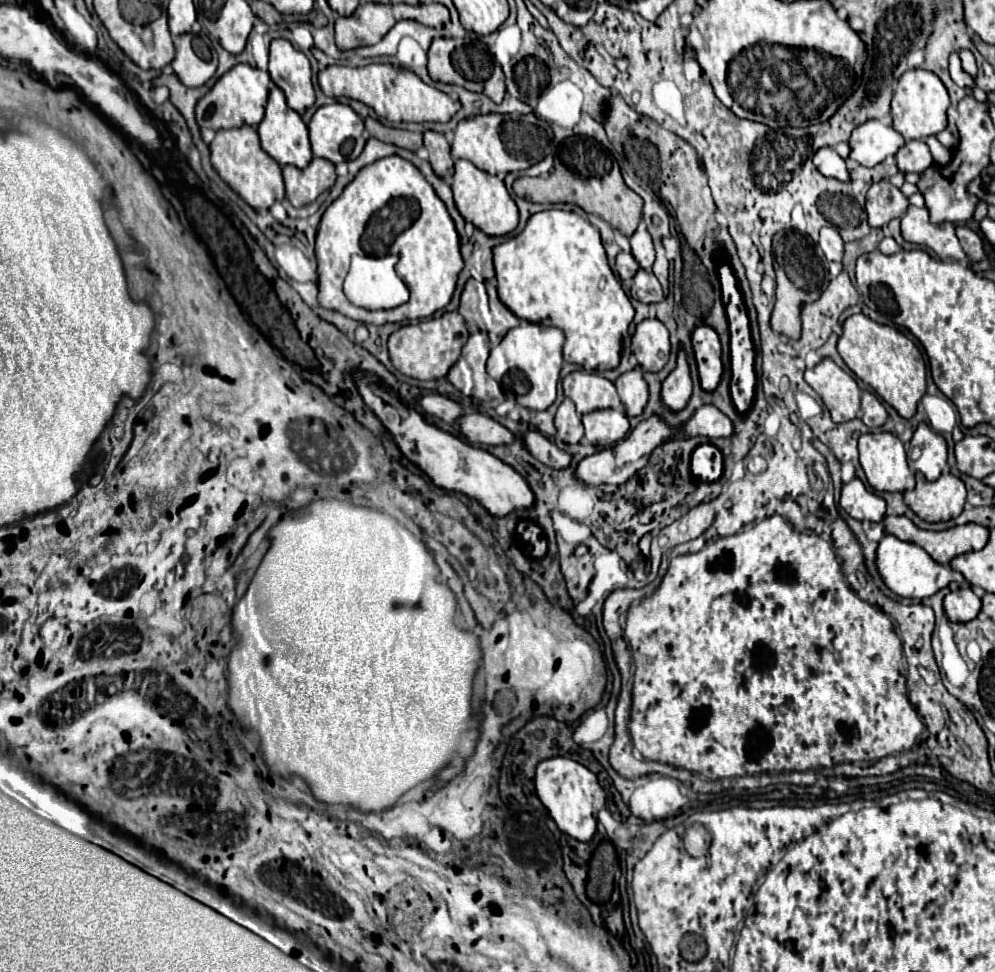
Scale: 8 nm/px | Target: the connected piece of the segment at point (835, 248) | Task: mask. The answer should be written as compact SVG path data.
M833 226L821 228L817 247L828 261L841 262L843 258L843 240Z

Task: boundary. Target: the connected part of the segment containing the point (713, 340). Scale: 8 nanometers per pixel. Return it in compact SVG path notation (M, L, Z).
M697 326L693 330L693 352L699 366L701 388L713 392L721 382L723 364L719 336L711 326Z

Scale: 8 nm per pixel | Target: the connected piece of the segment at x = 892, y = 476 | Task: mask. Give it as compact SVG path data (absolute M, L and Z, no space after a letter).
M869 432L859 438L859 462L877 492L913 490L915 474L907 466L901 440L891 432Z

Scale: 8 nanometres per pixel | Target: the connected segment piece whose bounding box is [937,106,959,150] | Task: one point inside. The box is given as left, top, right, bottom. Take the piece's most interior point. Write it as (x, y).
(949, 137)

